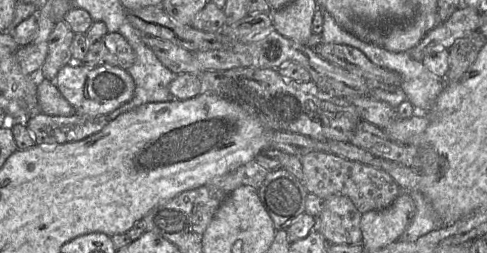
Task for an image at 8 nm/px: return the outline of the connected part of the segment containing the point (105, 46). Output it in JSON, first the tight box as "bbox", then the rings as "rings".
{"bbox":[98,32,135,69],"rings":[[[108,32],[98,52],[98,66],[115,66],[129,69],[135,62],[135,53],[119,33]]]}

